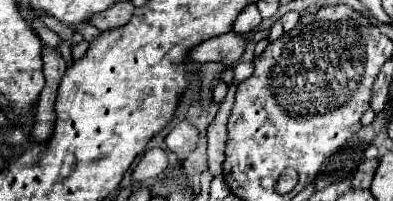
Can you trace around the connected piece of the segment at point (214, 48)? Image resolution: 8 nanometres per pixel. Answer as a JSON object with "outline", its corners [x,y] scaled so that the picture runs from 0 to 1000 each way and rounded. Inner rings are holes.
{"outline":[[[573,164],[542,194],[527,194],[517,214],[506,214],[501,234],[491,234],[481,254],[481,294],[496,313],[562,308],[573,323],[598,313],[623,244],[623,194],[613,174]]]}

